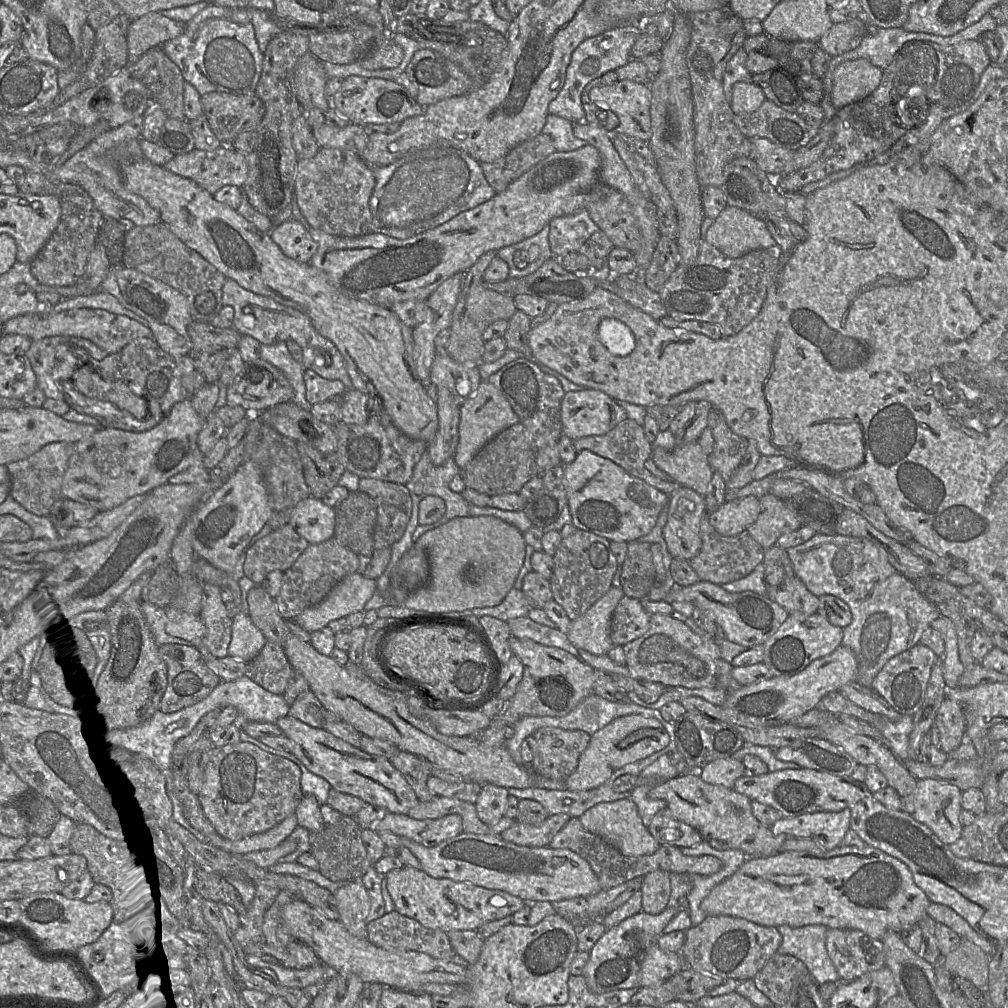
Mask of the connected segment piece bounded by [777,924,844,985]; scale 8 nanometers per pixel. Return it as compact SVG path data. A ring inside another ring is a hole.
M820 924L793 928L780 925L777 930L782 936L778 953L792 955L802 961L817 985L840 982L839 975L826 949L827 927Z

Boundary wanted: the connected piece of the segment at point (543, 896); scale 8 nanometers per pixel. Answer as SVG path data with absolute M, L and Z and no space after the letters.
M462 832L439 845L428 848L406 837L401 837L402 846L408 848L420 861L421 870L433 878L448 878L456 882L469 883L492 890L501 890L524 900L526 903L539 901L556 902L585 897L601 891L597 876L589 863L569 849L519 846L506 842L500 835Z

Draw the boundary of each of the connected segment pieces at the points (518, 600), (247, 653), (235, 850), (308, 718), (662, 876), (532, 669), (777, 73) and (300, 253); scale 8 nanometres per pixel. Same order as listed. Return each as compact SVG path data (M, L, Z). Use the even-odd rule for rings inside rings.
M513 587L499 605L475 608L471 612L478 619L482 616L491 616L507 622L514 618L526 617L530 609L533 608L530 607L523 591Z
M240 610L232 620L232 634L227 656L248 662L261 651L266 639L243 610Z
M293 813L266 832L254 834L238 841L231 841L227 852L243 856L249 852L274 848L285 840L297 826L297 819Z
M310 689L298 695L289 706L287 715L319 729L323 729L324 723L343 721L339 716L325 709Z
M655 870L646 874L642 879L642 911L657 915L668 904L671 893L670 875L664 870Z
M511 636L509 646L523 665L523 677L505 710L492 718L488 728L475 735L489 748L505 746L505 729L525 716L562 717L572 711L585 697L593 693L594 668L579 661L567 651L545 646L532 639Z
M783 67L752 75L751 83L762 90L766 100L788 112L796 112L804 102L797 78Z
M294 219L274 225L270 236L283 254L299 263L309 263L318 248L305 227Z

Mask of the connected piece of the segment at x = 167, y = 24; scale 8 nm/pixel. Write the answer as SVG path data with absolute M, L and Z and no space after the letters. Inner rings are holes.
M150 12L132 20L128 27L128 64L136 63L151 49L184 33L186 23L172 20L161 12Z

